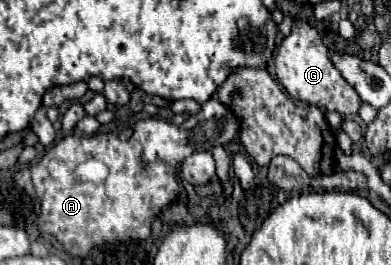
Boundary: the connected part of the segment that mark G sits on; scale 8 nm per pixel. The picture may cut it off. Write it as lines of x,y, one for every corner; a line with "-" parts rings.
306,22
294,24
290,36
282,40
274,62
276,62
276,78
286,88
290,98
306,102
306,104
314,104
324,114
326,112
340,112
342,116
358,114
358,108
362,102
360,96
334,68
328,48
322,44
318,32
310,24

